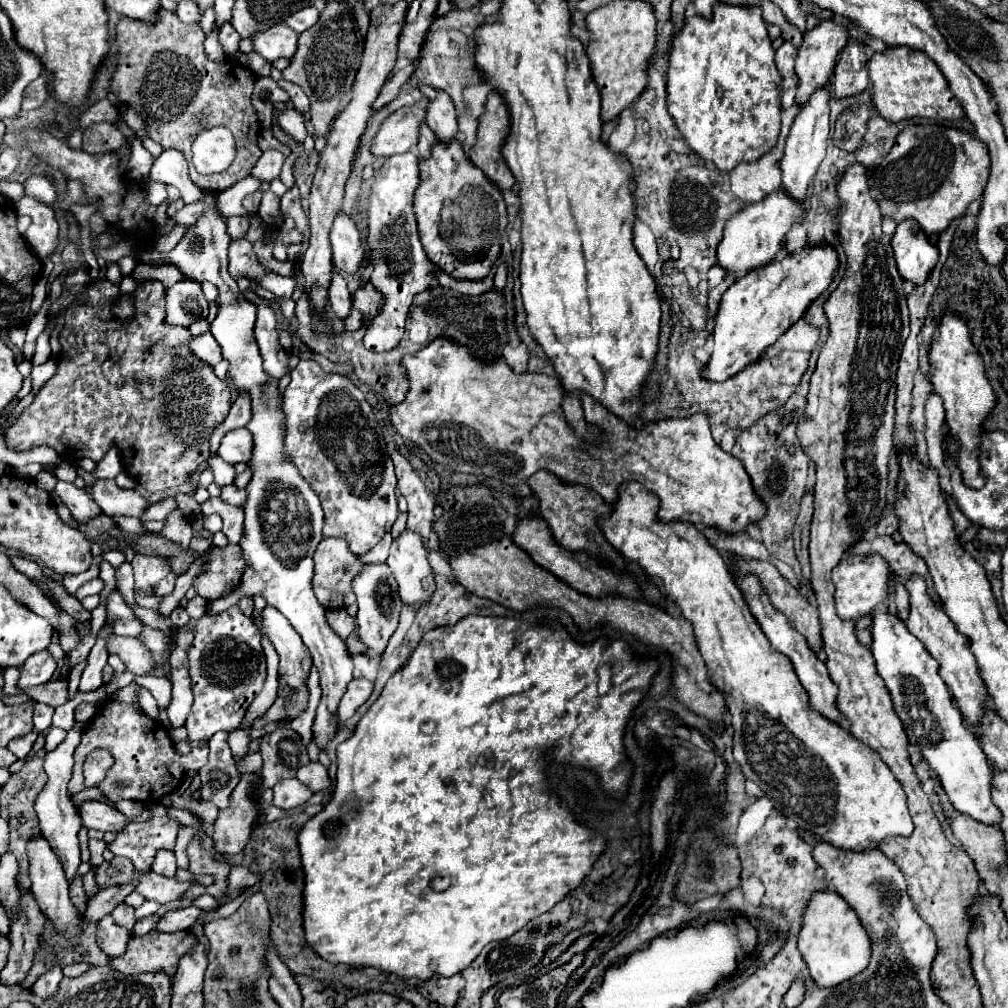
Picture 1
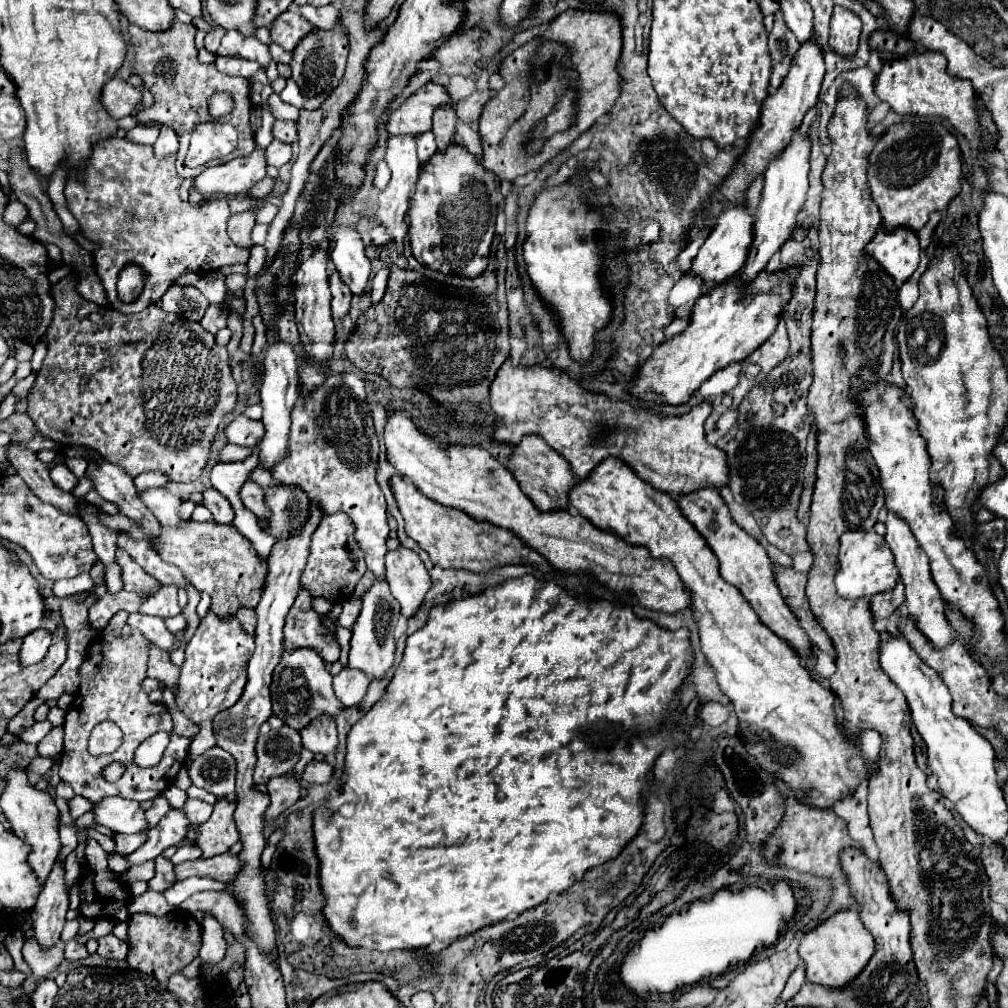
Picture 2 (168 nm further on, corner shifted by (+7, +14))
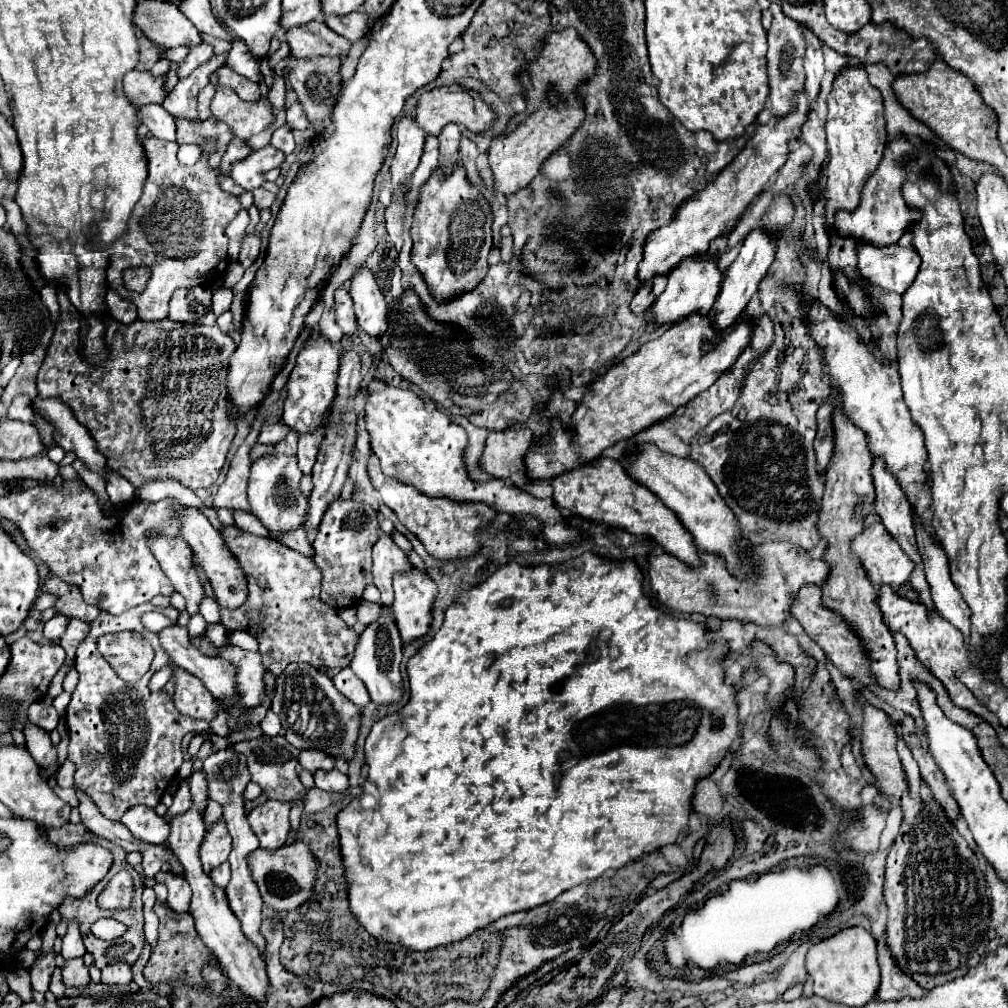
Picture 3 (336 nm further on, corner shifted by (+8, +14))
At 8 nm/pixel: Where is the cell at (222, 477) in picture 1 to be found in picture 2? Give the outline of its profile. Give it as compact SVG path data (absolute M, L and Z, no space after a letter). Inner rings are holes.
M257 465L257 467L251 473L250 479L253 480L255 483L259 484L266 493L269 490L273 490L274 487L283 486L283 487L292 487L296 485L287 485L277 479L274 479L271 476L271 473L268 470L265 470L263 467Z

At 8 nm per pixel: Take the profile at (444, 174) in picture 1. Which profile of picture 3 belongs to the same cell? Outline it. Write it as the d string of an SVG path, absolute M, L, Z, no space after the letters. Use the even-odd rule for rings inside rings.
M458 124L444 126L438 140L440 140L440 168L448 176L442 170L434 170L428 182L420 188L420 200L416 204L410 236L414 240L412 262L424 276L432 296L440 302L476 288L478 282L482 282L482 278L486 276L488 272L486 258L492 248L494 216L480 188L468 180L464 166L460 164L454 166L454 162L458 160L458 142L460 142Z

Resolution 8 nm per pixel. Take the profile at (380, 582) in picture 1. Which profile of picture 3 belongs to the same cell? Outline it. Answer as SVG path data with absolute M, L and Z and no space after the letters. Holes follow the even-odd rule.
M382 606L382 614L376 622L368 624L360 634L360 640L352 658L352 672L366 684L372 702L390 704L398 702L402 696L402 676L400 676L400 658L402 658L402 640L392 618L390 606Z

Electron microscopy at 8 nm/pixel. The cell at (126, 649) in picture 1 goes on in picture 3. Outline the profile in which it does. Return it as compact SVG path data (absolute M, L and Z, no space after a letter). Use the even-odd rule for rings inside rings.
M174 666L172 680L174 680L174 686L176 686L174 696L172 696L174 706L190 718L210 722L214 718L216 700L214 700L214 696L210 696L210 692L200 682L200 678L188 674L180 666Z

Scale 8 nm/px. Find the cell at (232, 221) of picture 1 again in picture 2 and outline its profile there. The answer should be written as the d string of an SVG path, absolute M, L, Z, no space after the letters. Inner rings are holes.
M241 212L241 214L233 214L229 218L227 232L237 246L251 248L253 246L253 240L251 240L253 226L255 226L255 212Z

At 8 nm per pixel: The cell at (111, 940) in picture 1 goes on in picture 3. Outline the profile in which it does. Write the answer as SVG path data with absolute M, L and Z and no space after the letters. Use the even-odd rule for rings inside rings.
M116 962L102 968L102 982L106 984L128 984L132 980L132 968L128 962Z

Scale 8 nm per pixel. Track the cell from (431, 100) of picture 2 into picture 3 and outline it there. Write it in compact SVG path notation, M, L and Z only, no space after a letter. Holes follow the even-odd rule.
M442 86L442 88L434 88L428 90L420 96L416 112L412 116L412 120L426 132L432 136L438 136L440 130L450 124L450 122L458 122L464 124L468 130L472 132L484 132L492 122L494 122L494 112L490 110L490 106L474 92L474 90L466 90L462 86Z

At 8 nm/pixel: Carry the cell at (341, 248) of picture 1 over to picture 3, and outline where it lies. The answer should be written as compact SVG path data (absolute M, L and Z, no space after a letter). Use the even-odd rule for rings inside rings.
M366 266L356 268L352 278L348 280L348 292L354 302L358 326L372 338L378 338L386 330L388 304L380 286L376 284L374 274Z

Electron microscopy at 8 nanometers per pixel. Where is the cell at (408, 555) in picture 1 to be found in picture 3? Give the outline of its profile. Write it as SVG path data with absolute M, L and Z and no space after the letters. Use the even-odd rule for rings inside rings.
M418 568L394 574L394 592L392 614L402 640L408 642L424 636L432 620L432 602L438 594L432 578Z

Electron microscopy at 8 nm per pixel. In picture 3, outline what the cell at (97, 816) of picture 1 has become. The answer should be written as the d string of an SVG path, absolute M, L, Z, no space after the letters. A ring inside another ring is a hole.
M132 806L120 818L132 836L150 842L150 844L164 844L168 838L168 824L148 806Z

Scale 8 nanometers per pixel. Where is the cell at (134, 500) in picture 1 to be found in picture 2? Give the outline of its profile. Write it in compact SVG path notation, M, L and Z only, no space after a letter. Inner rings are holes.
M151 488L147 492L141 492L139 498L147 504L147 508L153 514L157 514L157 518L163 526L181 526L181 522L187 522L179 516L179 508L181 508L183 500L173 496L165 488Z

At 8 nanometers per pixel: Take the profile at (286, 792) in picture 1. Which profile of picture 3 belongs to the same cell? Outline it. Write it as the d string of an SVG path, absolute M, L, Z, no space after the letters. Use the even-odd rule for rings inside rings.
M268 800L266 804L254 808L248 814L248 824L252 832L258 836L262 848L276 850L284 846L290 830L288 814L290 814L290 804L280 800Z

